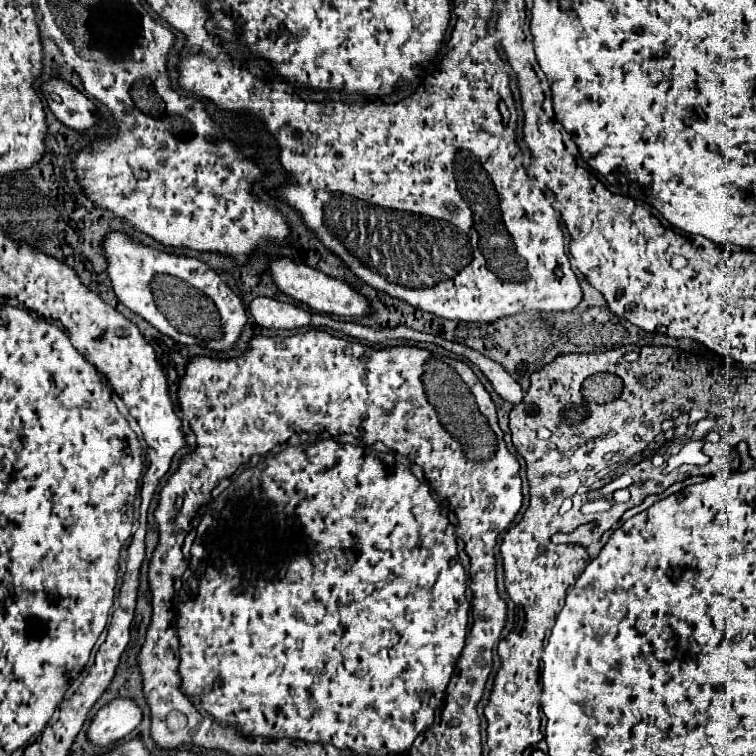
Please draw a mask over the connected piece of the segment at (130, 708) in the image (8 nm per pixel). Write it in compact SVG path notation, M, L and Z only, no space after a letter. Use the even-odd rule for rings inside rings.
M113 699L93 717L87 741L95 747L109 747L125 739L141 723L141 717L141 709L131 699Z

